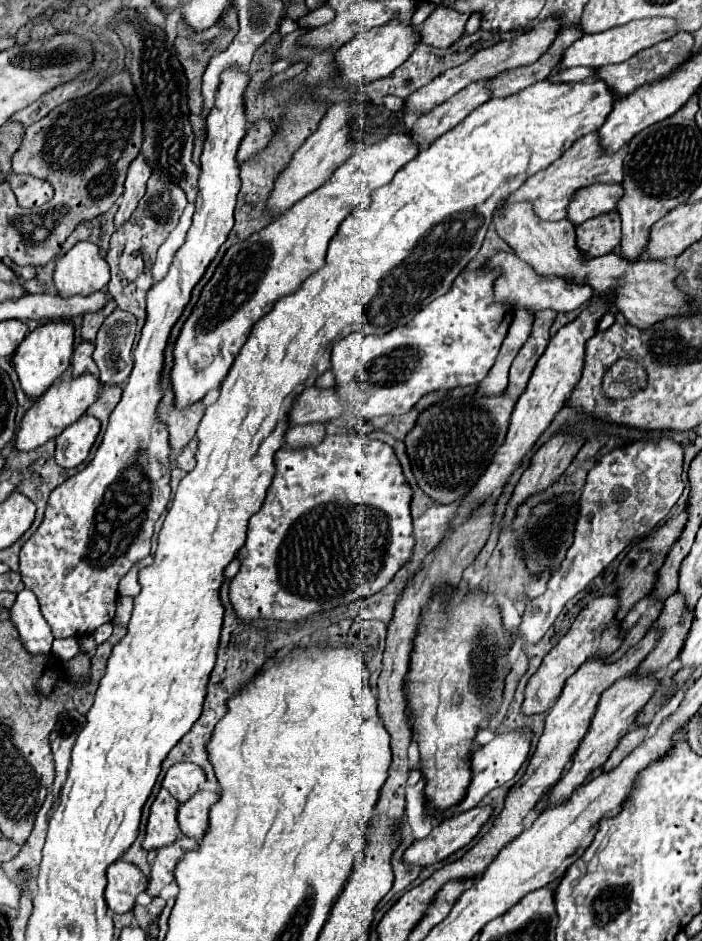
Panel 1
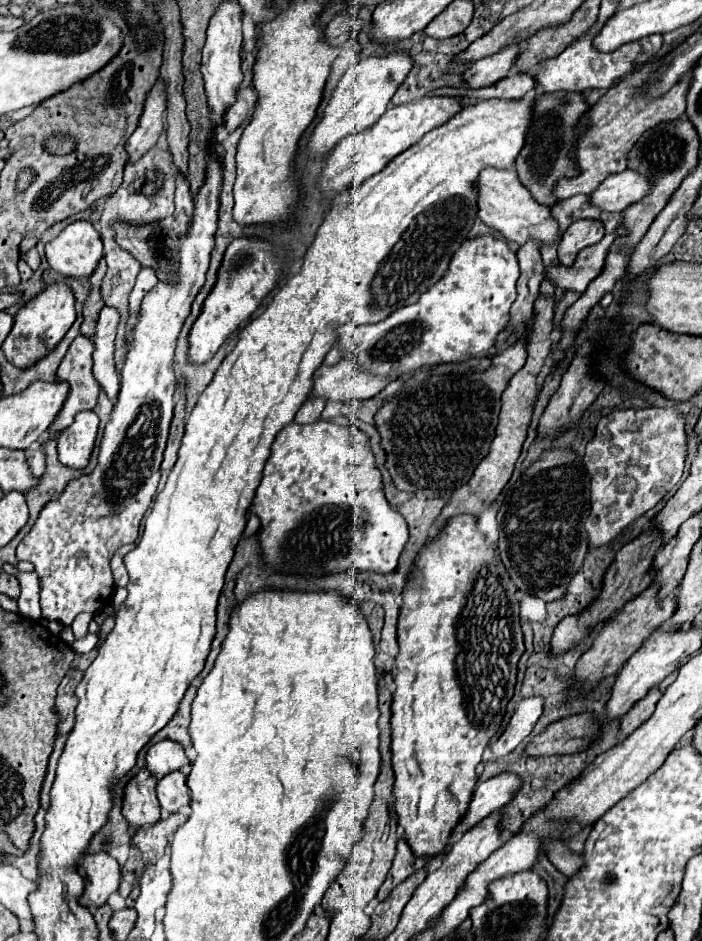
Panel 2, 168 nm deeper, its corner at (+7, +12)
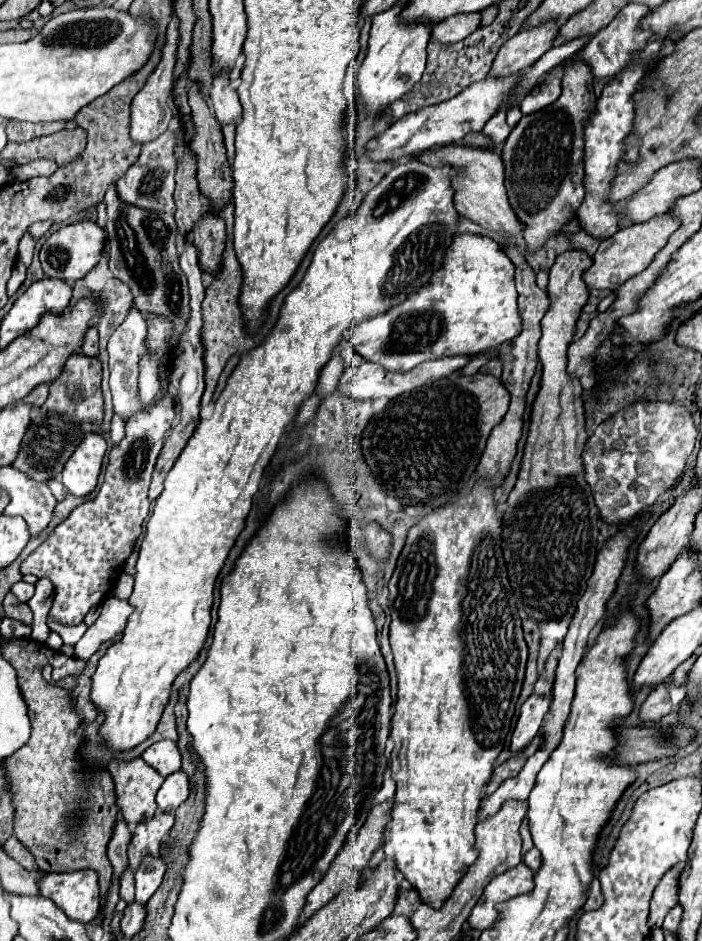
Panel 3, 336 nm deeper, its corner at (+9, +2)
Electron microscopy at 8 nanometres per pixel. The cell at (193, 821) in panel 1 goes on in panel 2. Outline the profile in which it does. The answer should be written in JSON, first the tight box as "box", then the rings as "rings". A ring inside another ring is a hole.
{"box":[156,770,190,812],"rings":[[[176,770],[170,772],[168,776],[162,776],[156,788],[160,806],[164,812],[178,812],[180,808],[190,804],[190,790],[186,786],[186,776],[184,772]]]}

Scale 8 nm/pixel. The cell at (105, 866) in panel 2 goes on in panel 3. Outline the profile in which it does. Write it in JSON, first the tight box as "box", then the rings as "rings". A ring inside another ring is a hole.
{"box":[40,870,100,922],"rings":[[[74,870],[46,874],[40,882],[40,894],[46,894],[68,918],[92,922],[100,912],[100,884],[94,870]]]}

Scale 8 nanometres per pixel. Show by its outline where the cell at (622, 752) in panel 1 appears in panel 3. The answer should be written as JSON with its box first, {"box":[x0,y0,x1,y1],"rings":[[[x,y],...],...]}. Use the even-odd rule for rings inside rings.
{"box":[640,684,672,724],"rings":[[[658,684],[650,694],[648,698],[644,700],[642,708],[640,708],[640,722],[642,724],[656,724],[660,722],[668,712],[672,710],[672,702],[670,702],[670,696],[668,696],[668,690],[664,684]]]}

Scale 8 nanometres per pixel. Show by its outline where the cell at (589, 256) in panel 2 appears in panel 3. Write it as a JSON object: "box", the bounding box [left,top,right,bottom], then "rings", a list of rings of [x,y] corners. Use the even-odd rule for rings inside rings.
{"box":[582,214,680,290],"rings":[[[660,214],[650,218],[648,222],[622,228],[614,236],[606,238],[594,254],[594,264],[582,274],[588,290],[604,290],[604,288],[616,290],[618,286],[622,286],[622,282],[640,274],[654,260],[654,256],[666,246],[670,234],[678,230],[678,226],[680,226],[678,220],[670,218],[668,214]]]}

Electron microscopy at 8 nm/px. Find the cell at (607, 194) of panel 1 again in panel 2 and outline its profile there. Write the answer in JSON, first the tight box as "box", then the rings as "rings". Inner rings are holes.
{"box":[592,170,652,212],"rings":[[[624,170],[620,174],[608,176],[596,192],[592,192],[592,204],[608,210],[608,212],[624,212],[628,206],[640,202],[644,196],[652,192],[652,182],[634,172],[634,170]]]}

